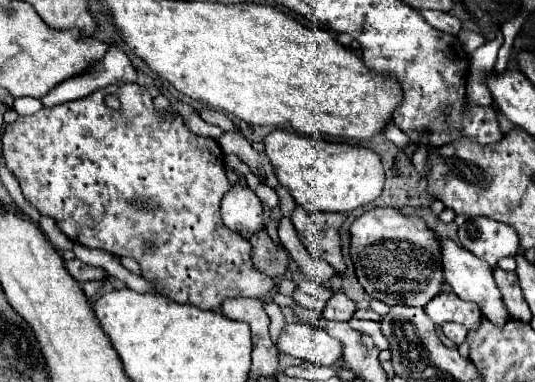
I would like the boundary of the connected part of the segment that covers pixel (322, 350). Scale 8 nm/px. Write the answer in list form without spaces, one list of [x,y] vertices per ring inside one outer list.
[[[287,324],[277,342],[279,350],[303,358],[315,366],[333,366],[343,356],[341,342],[313,324]]]

